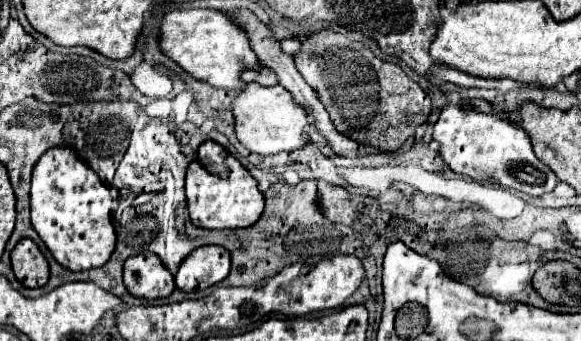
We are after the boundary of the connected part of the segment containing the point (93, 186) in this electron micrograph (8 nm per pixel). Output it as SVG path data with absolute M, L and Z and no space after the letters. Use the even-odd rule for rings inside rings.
M69 145L47 149L33 169L31 223L53 257L69 271L85 271L109 261L115 249L111 203L109 187Z

